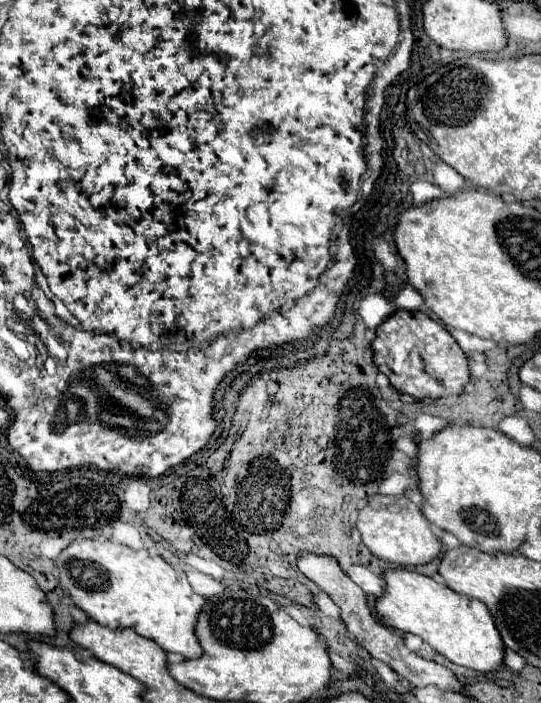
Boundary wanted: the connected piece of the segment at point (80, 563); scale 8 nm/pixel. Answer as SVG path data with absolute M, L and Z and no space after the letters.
M86 539L80 543L68 545L56 559L60 579L64 589L70 593L76 607L80 607L90 619L112 629L134 629L138 635L156 641L168 653L180 653L186 659L196 659L202 655L200 641L196 637L196 617L206 603L206 597L200 597L192 591L186 573L168 565L162 557L150 557L144 549L136 551L112 541Z

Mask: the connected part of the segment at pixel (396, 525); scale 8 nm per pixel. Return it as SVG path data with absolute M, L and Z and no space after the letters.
M374 495L358 515L358 531L362 533L364 545L372 551L374 557L400 565L400 567L418 567L436 559L442 551L442 541L434 537L428 521L422 517L422 511L408 497L390 497Z

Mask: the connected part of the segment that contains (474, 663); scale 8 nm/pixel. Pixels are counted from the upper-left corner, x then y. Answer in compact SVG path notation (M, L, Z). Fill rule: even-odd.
M388 569L384 579L388 587L384 595L376 599L376 611L384 625L422 637L456 665L476 669L480 673L490 673L504 665L504 643L500 631L482 601L460 595L450 587L410 569Z

